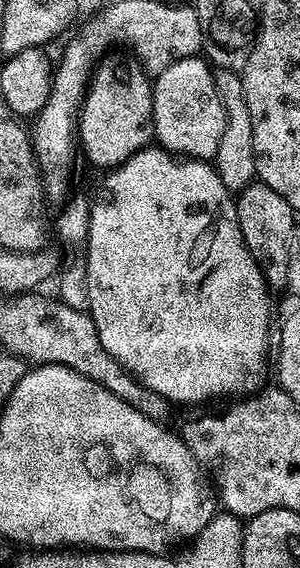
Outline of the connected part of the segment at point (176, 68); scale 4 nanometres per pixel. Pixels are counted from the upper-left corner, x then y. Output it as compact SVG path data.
M202 57L181 59L172 65L168 65L168 69L157 72L153 84L154 100L152 101L152 113L154 114L155 140L165 150L177 153L179 156L203 161L213 160L216 149L220 149L220 137L224 137L226 110L214 80L214 71L211 64Z

